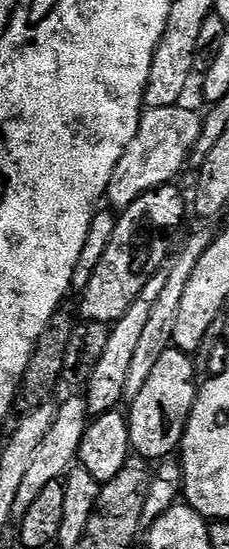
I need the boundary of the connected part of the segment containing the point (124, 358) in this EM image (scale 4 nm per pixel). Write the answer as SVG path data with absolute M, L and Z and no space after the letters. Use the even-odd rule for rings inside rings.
M167 269L159 271L156 275L151 275L145 285L145 289L141 289L137 301L133 301L133 305L129 305L125 317L121 317L116 323L110 324L105 353L97 361L92 376L89 377L85 384L88 416L104 415L116 410L120 406L119 402L124 402L123 390L125 389L125 380L129 373L129 364L133 362L133 352L137 350L137 344L141 336L143 336L149 312L153 310L153 304L156 303L158 295L161 294L161 288L165 286L165 281L168 278L169 270Z

